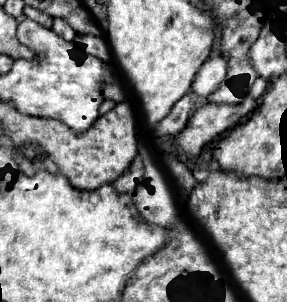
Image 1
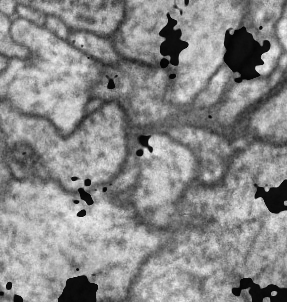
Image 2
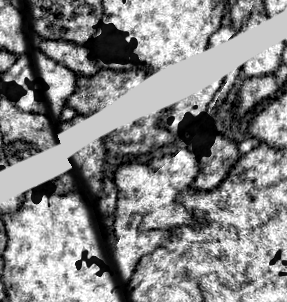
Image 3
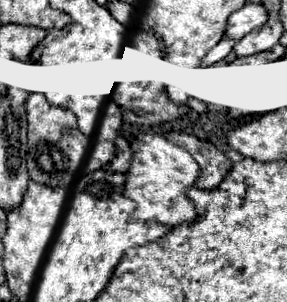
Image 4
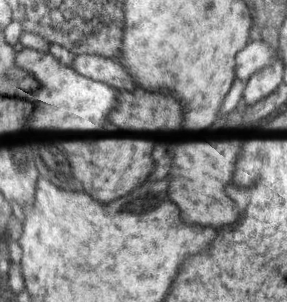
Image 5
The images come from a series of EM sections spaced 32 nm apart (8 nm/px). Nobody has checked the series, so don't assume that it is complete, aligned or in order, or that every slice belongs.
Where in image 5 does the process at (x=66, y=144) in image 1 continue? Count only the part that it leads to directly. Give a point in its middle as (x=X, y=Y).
(x=119, y=166)

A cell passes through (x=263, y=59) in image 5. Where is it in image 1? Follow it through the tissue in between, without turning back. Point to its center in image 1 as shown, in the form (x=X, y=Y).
(x=206, y=83)

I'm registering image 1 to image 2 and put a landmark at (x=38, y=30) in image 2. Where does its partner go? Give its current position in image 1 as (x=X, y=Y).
(x=46, y=32)

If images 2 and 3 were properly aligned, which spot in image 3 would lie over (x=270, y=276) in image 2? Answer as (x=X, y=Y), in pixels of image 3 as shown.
(x=273, y=290)

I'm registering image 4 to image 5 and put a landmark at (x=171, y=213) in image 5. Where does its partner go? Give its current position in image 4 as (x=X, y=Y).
(x=126, y=207)

